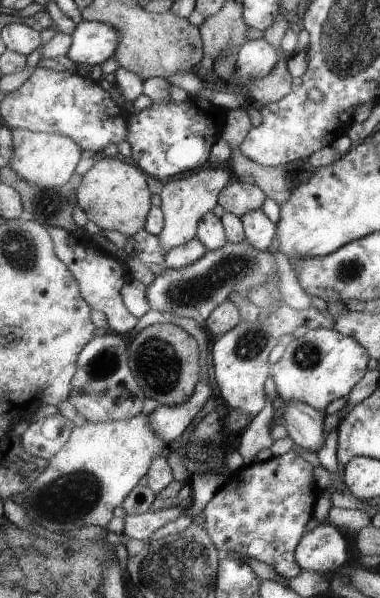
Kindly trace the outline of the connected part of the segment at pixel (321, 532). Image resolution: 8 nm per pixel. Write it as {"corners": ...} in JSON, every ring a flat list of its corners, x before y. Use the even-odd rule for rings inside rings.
{"corners":[[321,523,301,539,296,559,302,569,339,573,349,564,349,535,330,523]]}

